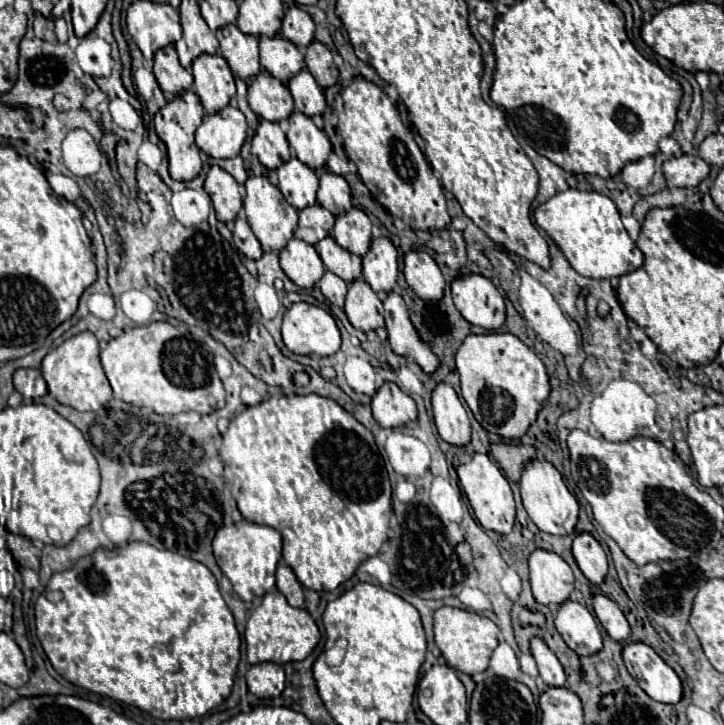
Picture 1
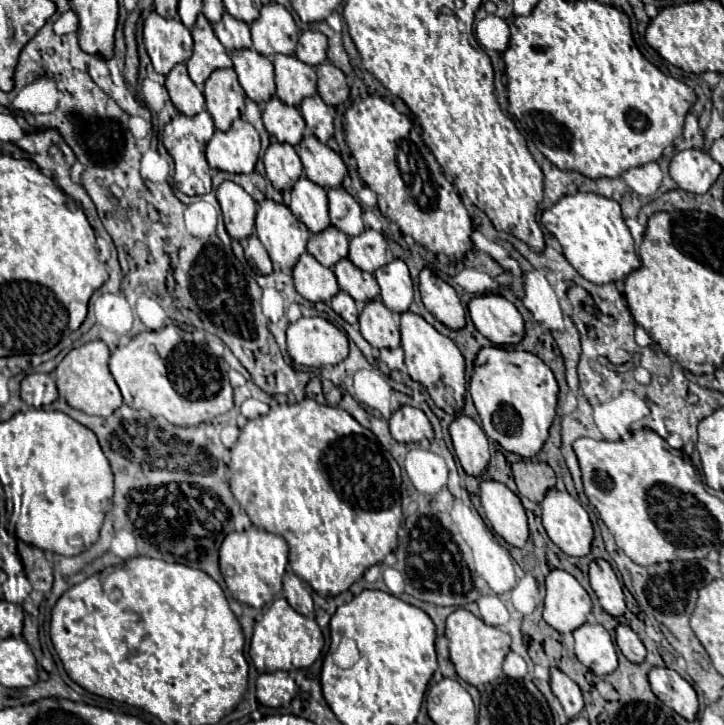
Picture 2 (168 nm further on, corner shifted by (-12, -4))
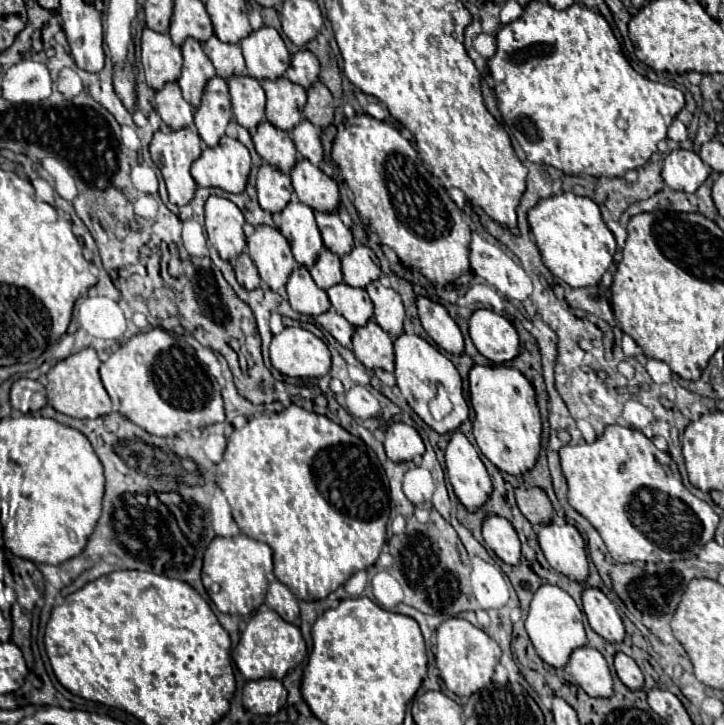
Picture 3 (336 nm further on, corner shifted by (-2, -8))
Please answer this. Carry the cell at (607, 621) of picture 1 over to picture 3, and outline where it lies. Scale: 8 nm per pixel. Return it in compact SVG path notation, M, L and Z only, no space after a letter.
M618 653L616 659L614 659L614 667L616 667L616 673L620 677L620 681L632 689L632 691L638 691L644 687L644 677L642 677L642 671L640 667L636 665L634 659L630 659L628 655L624 653Z

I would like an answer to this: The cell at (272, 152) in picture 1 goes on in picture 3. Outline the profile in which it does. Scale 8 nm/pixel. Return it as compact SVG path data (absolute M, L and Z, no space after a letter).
M262 165L258 171L258 203L260 207L274 215L280 213L292 201L292 181L290 175L280 173L270 165Z

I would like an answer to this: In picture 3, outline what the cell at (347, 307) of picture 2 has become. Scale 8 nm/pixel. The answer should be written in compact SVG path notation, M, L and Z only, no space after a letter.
M334 309L322 313L320 317L316 317L316 321L318 321L340 345L344 345L344 347L348 347L348 349L352 347L352 333L354 333L354 329L352 329L352 325L350 325L342 315L338 315Z

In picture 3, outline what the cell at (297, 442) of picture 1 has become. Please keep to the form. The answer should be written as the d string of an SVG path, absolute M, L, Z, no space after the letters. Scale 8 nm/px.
M264 405L258 406L258 411L254 415L248 415L249 421L246 427L242 429L234 429L234 433L228 437L228 447L224 453L224 459L220 461L220 465L216 465L216 485L222 489L224 497L230 503L232 509L232 517L240 527L240 533L262 541L266 545L270 545L272 555L274 555L274 575L278 581L282 581L298 599L302 601L318 601L328 597L332 591L336 591L338 587L342 587L350 575L354 575L356 571L368 569L370 565L376 563L384 543L386 543L386 523L390 517L390 489L388 489L388 479L386 473L382 469L382 465L378 463L374 451L368 451L366 443L354 435L350 435L346 429L342 429L340 425L336 425L334 421L330 421L324 415L316 415L310 411L304 411L298 405L290 405L288 409L280 411L280 413L272 413L270 417L263 415Z

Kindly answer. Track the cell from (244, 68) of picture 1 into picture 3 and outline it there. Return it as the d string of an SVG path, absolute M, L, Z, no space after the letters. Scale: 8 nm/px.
M244 75L244 77L232 77L228 81L230 95L232 95L232 111L236 117L236 123L244 129L252 131L264 121L264 103L266 95L260 87L260 81Z

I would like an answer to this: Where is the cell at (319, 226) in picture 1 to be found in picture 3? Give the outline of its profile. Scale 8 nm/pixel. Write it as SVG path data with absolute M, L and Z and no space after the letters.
M324 249L320 255L318 255L318 261L314 263L314 267L310 269L310 275L314 279L314 283L320 287L320 289L330 289L330 285L336 285L342 281L342 271L340 271L340 265L338 265L340 257L334 255L332 251Z

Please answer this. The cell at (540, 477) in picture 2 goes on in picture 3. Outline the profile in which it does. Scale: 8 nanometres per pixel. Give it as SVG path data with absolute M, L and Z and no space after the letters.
M532 487L526 491L516 489L516 503L518 503L522 515L532 525L544 525L554 519L554 509L552 509L548 495L538 487Z

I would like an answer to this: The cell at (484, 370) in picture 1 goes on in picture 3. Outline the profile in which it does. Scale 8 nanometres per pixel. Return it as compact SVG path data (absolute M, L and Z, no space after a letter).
M472 367L470 371L470 399L476 411L474 437L484 453L502 473L524 475L528 473L540 455L540 411L536 405L536 393L532 383L512 367Z

